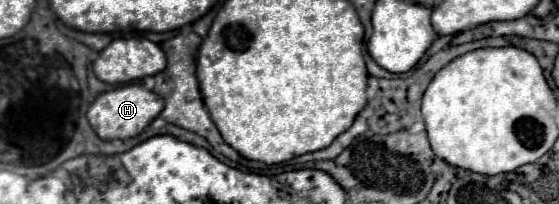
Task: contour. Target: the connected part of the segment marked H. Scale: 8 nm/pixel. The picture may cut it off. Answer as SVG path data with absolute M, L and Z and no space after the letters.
M126 84L116 90L100 94L92 102L86 116L88 116L90 126L102 140L126 140L126 138L138 136L162 112L162 106L164 106L162 98L146 90L142 84Z

